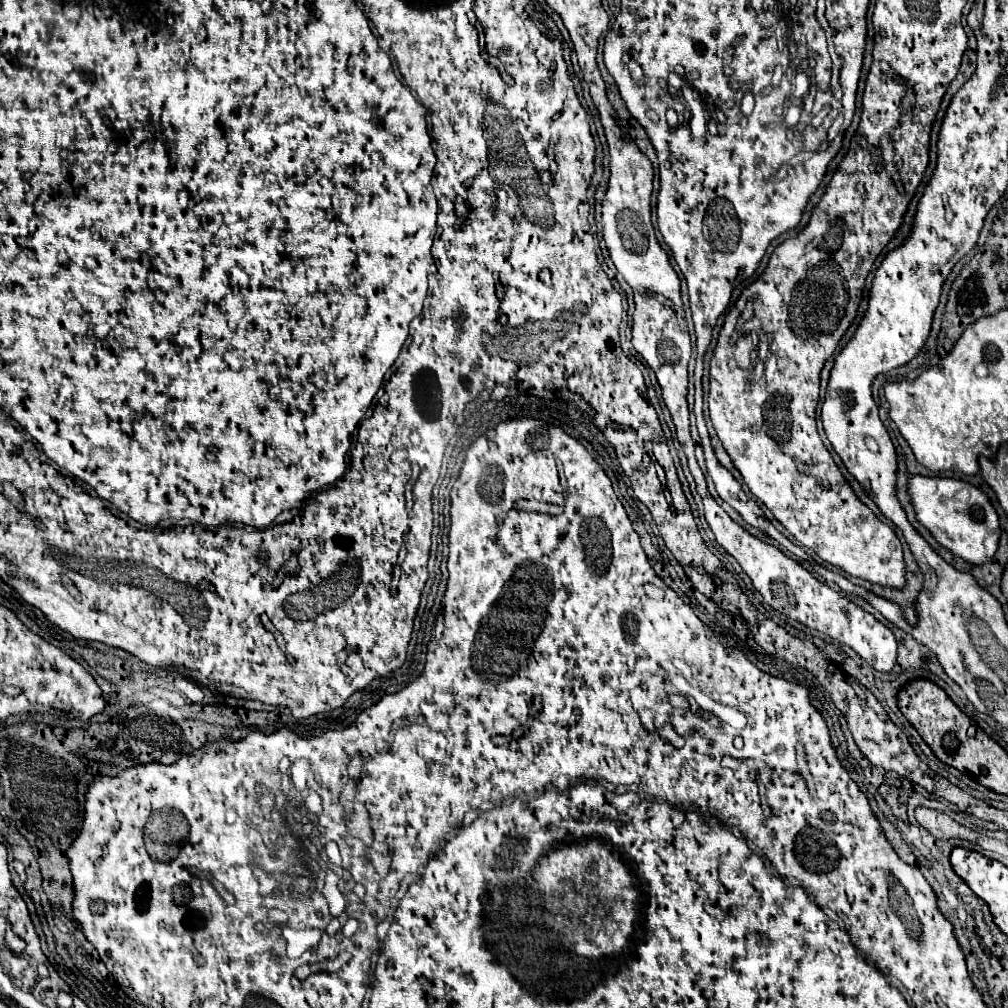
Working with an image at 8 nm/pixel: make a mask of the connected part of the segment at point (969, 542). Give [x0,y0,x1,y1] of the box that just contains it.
[909,475,1001,565]

